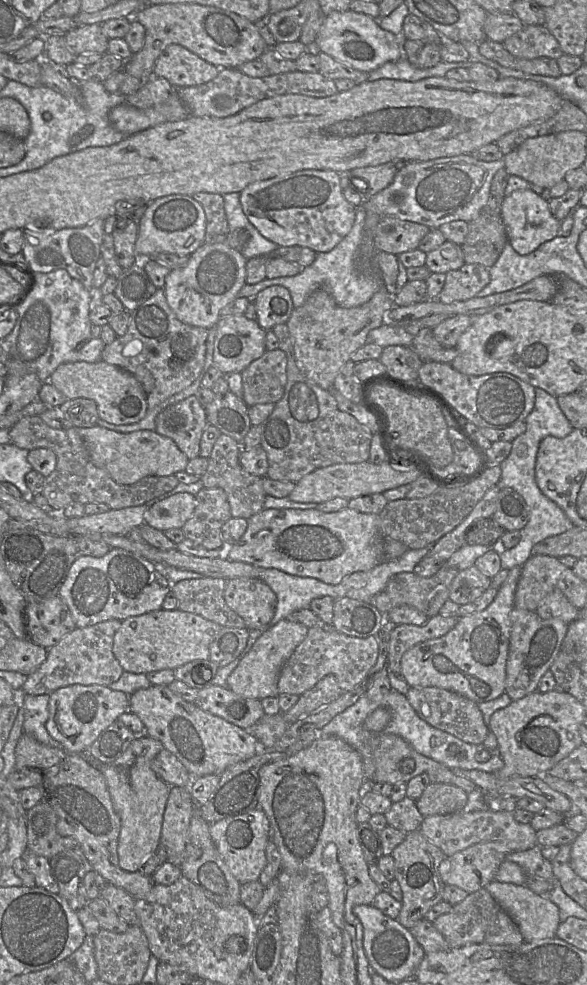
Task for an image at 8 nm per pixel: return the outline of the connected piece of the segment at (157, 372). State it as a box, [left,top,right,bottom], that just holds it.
[101,288,209,410]

